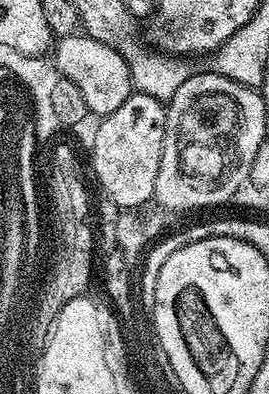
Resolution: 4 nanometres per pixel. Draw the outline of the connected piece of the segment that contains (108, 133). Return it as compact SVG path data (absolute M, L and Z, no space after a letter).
M131 93L116 113L99 118L96 141L88 163L93 178L103 187L103 193L113 196L116 205L139 203L145 208L154 199L156 173L160 173L164 153L165 132L166 103L147 95Z

